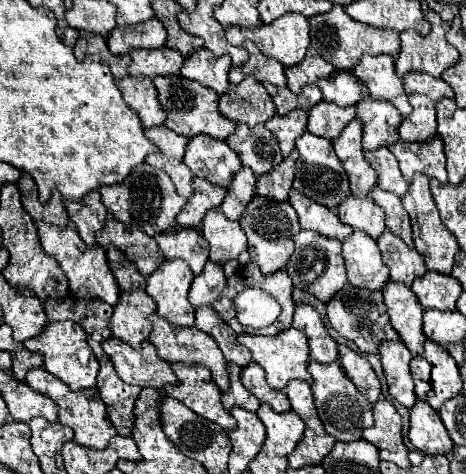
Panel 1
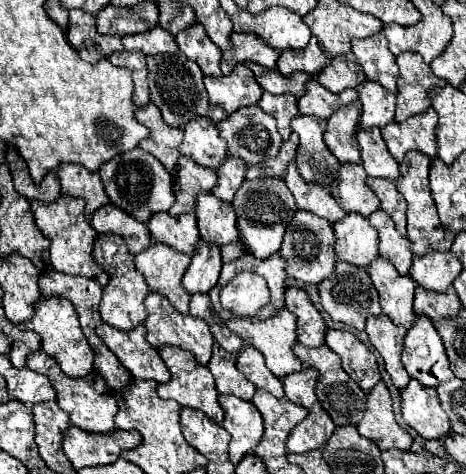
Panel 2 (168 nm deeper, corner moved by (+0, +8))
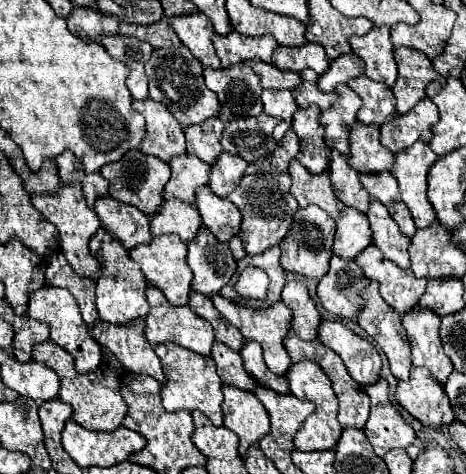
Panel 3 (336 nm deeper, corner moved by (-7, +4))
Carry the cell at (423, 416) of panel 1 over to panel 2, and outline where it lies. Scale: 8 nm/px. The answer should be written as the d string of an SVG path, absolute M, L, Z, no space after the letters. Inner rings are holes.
M409 380L409 384L401 388L401 414L403 420L427 440L449 434L449 416L441 408L435 388L425 388L417 380Z

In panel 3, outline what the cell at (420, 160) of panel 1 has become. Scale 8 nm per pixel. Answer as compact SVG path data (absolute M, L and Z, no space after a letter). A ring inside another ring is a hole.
M424 98L412 112L398 116L392 122L380 126L380 140L392 152L398 154L412 146L416 140L430 142L432 126L438 122L438 108L430 98Z

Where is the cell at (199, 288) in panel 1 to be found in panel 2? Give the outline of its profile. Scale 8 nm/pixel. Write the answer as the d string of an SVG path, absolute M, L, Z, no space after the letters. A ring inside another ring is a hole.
M197 242L195 252L191 254L191 264L183 276L183 286L189 294L203 292L207 294L219 280L221 272L221 250L215 244Z

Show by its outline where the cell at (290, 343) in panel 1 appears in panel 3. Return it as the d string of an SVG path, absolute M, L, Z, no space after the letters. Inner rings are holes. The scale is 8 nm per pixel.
M216 294L212 300L214 300L214 306L218 308L218 312L220 312L232 326L236 326L246 340L256 340L256 342L262 346L266 366L268 366L274 374L284 376L284 374L288 372L288 368L292 366L292 358L288 356L288 352L286 352L286 348L284 348L284 338L286 338L286 336L290 334L290 330L292 330L292 310L290 310L284 302L274 304L272 308L264 308L264 310L250 310L250 308L240 308L240 306L236 306L236 304L222 304L222 296L218 296L218 294Z

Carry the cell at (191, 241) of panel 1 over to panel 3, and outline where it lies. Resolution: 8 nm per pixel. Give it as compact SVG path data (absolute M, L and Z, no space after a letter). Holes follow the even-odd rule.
M174 200L164 202L164 208L160 208L160 212L156 212L154 218L150 218L152 236L176 234L184 242L192 242L200 226L202 226L202 220L196 206L176 204Z

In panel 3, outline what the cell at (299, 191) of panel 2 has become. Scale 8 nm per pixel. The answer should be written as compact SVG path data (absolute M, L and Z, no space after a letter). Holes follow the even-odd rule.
M292 160L290 170L288 170L290 178L292 178L292 196L298 200L300 206L310 206L316 204L320 206L328 216L332 216L334 220L340 218L342 210L346 208L344 202L340 202L334 194L334 188L330 184L328 174L320 174L320 176L312 176L300 162Z

